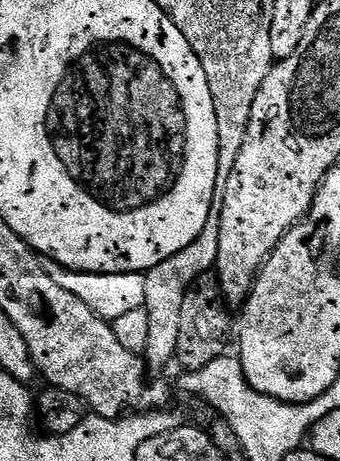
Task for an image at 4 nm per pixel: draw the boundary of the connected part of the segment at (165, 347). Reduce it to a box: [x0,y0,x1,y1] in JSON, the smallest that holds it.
[145,209,221,372]

